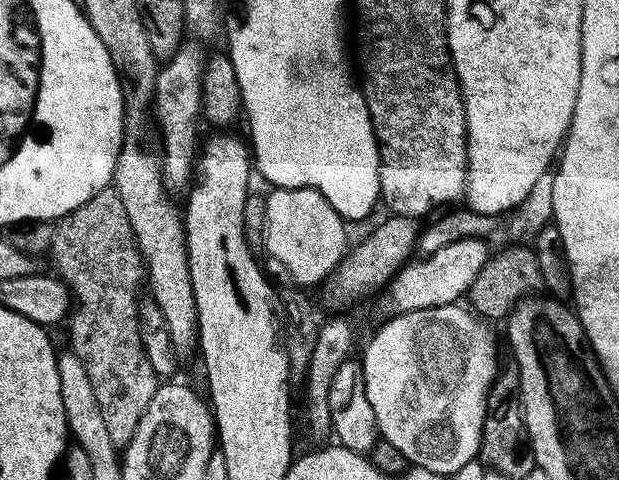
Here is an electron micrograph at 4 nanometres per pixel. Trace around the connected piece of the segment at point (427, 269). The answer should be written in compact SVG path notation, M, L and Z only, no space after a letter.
M481 237L460 239L448 243L435 253L425 254L420 259L423 261L415 260L409 267L403 268L388 285L390 301L395 305L395 310L398 313L410 313L413 309L429 309L431 305L461 302L469 294L470 284L484 267L488 256L485 244L487 242Z

